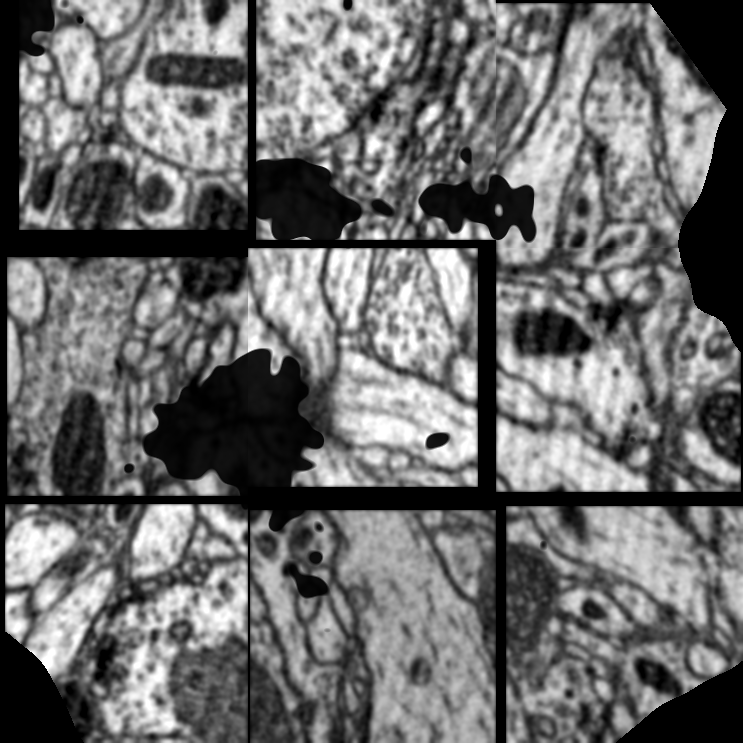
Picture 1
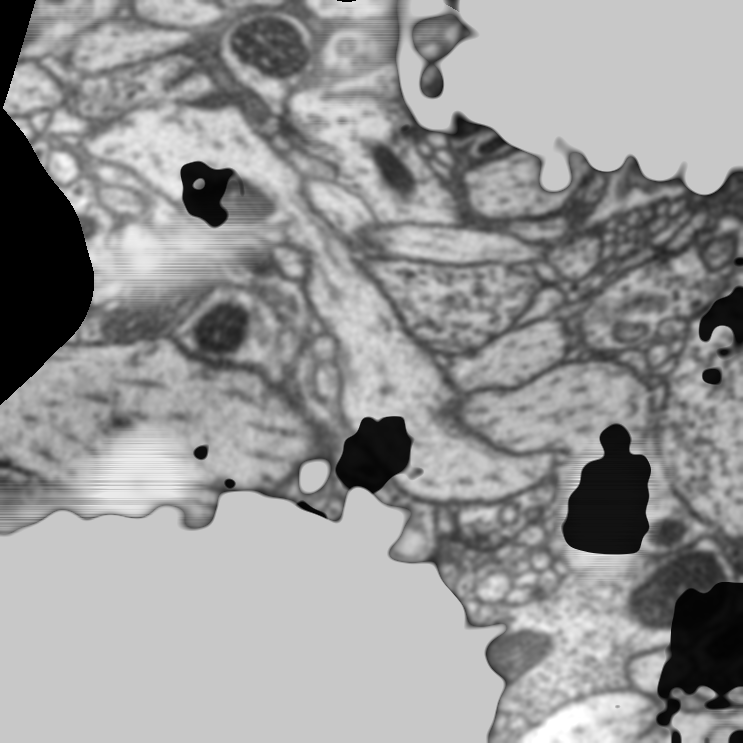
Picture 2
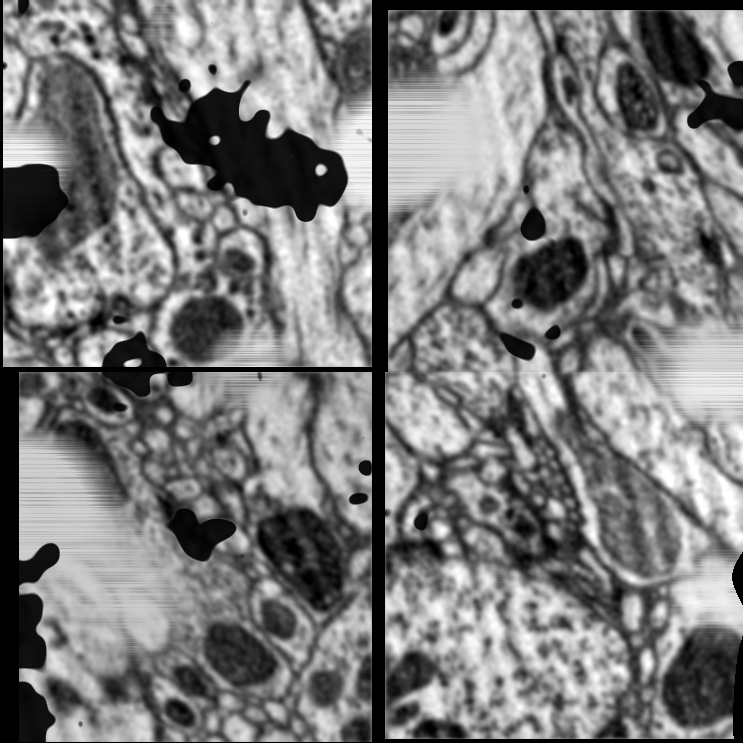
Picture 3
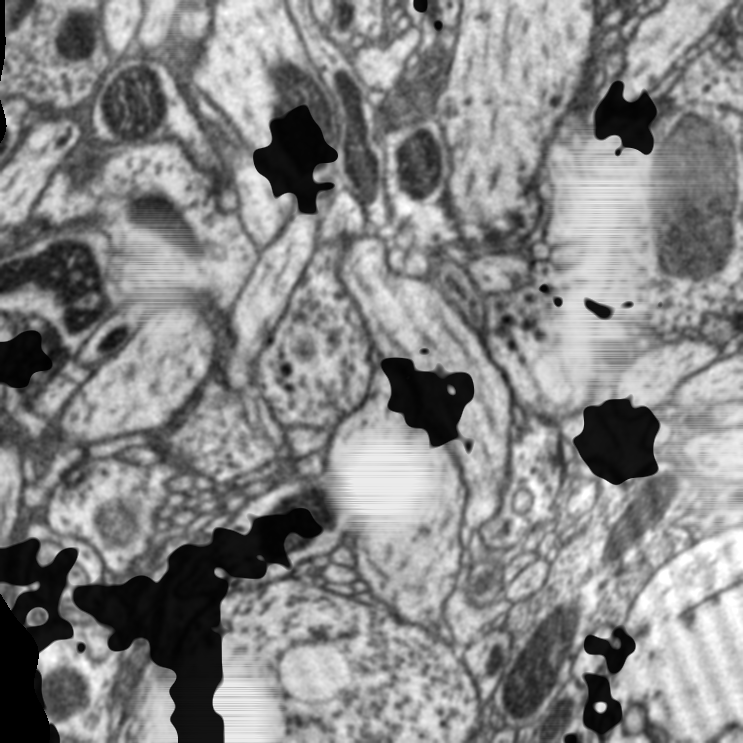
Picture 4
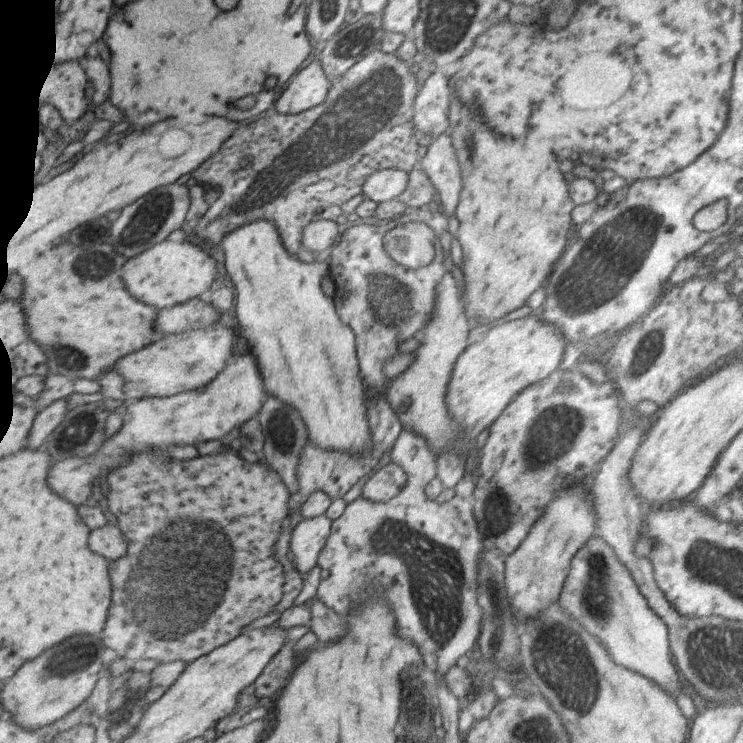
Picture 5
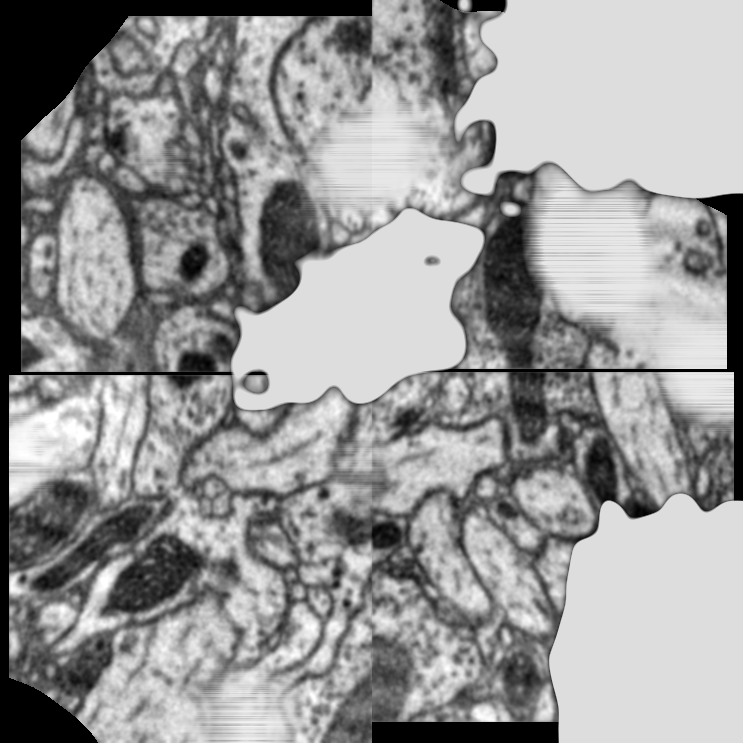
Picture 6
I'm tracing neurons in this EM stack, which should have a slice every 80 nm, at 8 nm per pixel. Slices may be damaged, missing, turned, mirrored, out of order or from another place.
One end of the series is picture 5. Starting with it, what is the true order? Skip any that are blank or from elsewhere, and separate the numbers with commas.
5, 6, 4, 2, 1, 3

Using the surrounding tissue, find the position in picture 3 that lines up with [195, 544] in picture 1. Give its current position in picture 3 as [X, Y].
[133, 327]

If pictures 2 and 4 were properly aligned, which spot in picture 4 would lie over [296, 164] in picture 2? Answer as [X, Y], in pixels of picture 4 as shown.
[245, 165]

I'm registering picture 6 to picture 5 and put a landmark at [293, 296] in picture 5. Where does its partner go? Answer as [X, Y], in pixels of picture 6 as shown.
[434, 450]

